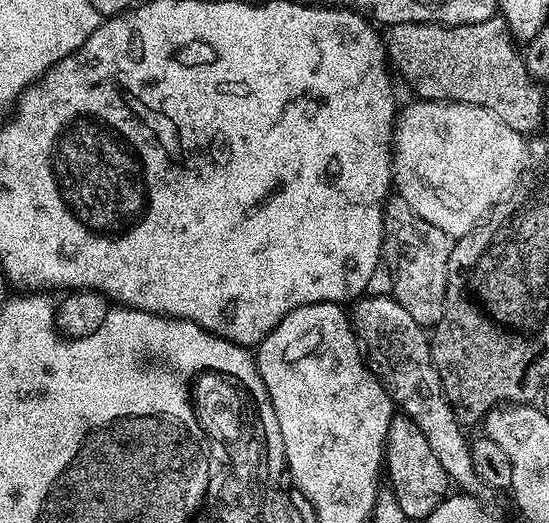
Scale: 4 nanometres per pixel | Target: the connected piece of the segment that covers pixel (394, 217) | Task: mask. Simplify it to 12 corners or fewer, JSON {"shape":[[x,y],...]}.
{"shape":[[394,195],[382,210],[392,296],[423,327],[444,311],[451,244]]}

